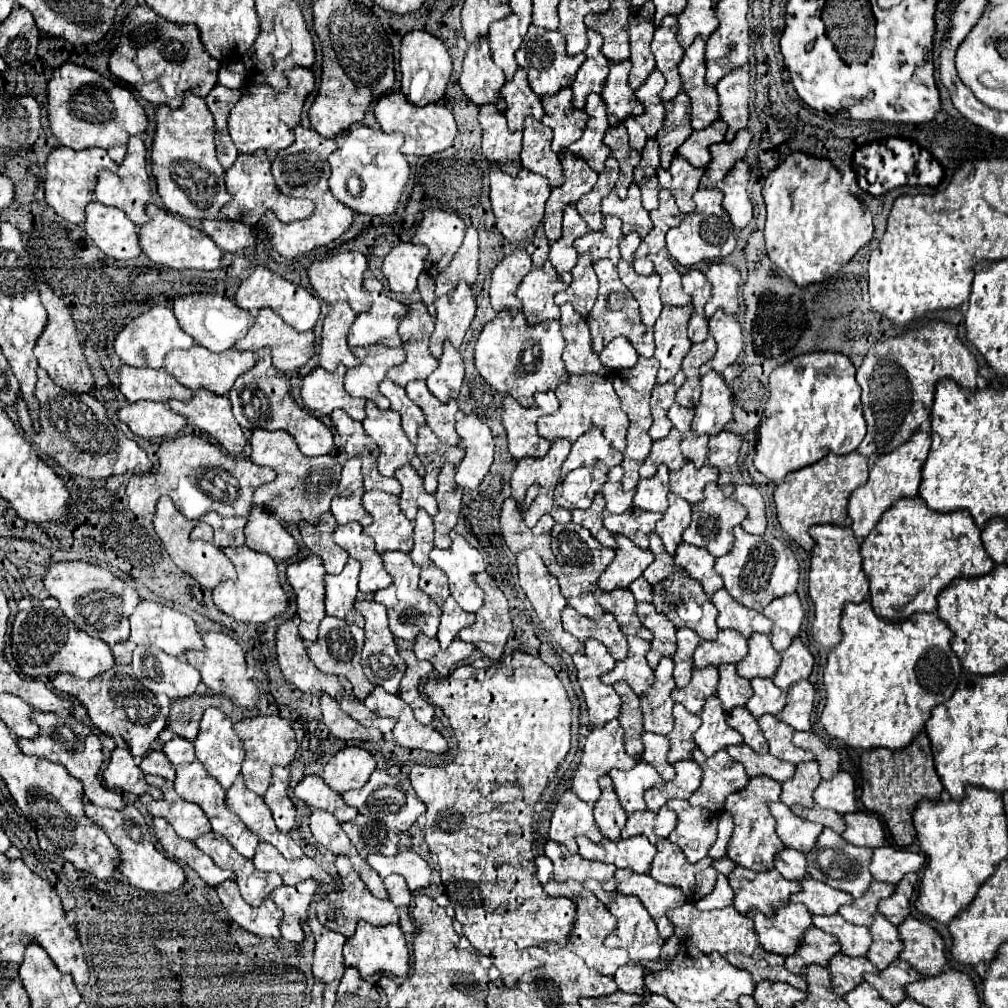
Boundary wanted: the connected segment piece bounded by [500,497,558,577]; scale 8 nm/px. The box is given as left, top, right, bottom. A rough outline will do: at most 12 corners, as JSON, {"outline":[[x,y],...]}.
{"outline":[[512,497],[500,511],[502,537],[512,553],[534,549],[556,577],[558,563],[550,551],[552,515],[526,527]]}

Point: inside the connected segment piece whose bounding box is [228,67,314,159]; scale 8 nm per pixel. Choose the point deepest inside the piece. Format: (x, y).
(264, 117)

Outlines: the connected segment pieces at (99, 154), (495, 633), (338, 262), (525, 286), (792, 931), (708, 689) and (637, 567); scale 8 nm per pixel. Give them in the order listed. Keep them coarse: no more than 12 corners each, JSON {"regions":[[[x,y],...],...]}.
{"regions":[[[56,147],[46,159],[46,203],[84,223],[100,169],[102,149]],[[486,571],[484,605],[460,639],[498,661],[512,631],[508,601]],[[358,251],[308,267],[308,281],[326,303],[346,301],[356,313],[372,297],[362,289],[368,259]],[[552,263],[532,267],[518,287],[530,325],[558,319],[554,295],[570,285]],[[786,903],[770,917],[748,911],[758,943],[780,955],[794,953],[812,915]],[[694,667],[686,687],[676,687],[672,699],[690,713],[700,713],[716,693],[718,669]],[[614,535],[616,557],[598,579],[604,591],[628,587],[654,561],[652,551]]]}

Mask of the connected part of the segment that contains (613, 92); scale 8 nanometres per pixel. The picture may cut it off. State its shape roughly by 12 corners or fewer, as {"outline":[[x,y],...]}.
{"outline":[[630,61],[608,63],[602,89],[608,121],[642,115],[628,85]]}

